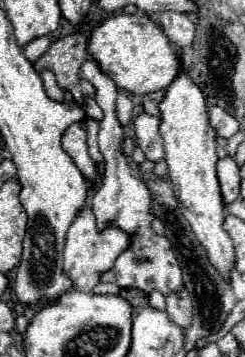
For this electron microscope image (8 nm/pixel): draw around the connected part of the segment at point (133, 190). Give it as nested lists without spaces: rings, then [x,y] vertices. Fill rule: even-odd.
[[[94,60],[84,62],[80,78],[94,84],[96,102],[104,110],[104,120],[100,122],[100,132],[98,132],[98,144],[100,144],[100,152],[104,156],[104,172],[102,172],[102,184],[98,186],[98,190],[92,198],[92,212],[96,216],[98,230],[104,230],[112,224],[112,226],[124,230],[126,234],[130,234],[128,250],[124,250],[120,254],[120,258],[116,260],[112,270],[104,272],[100,276],[100,282],[114,282],[120,288],[136,288],[136,290],[142,290],[144,294],[158,290],[164,296],[168,296],[168,294],[172,294],[184,286],[182,270],[180,270],[180,264],[174,256],[170,240],[166,236],[154,234],[154,230],[150,228],[154,214],[150,210],[152,208],[152,194],[148,190],[148,184],[142,178],[132,174],[132,170],[128,168],[128,162],[122,154],[124,132],[122,132],[122,126],[116,118],[116,106],[114,106],[116,96],[118,96],[118,88],[98,68],[98,64]]]

